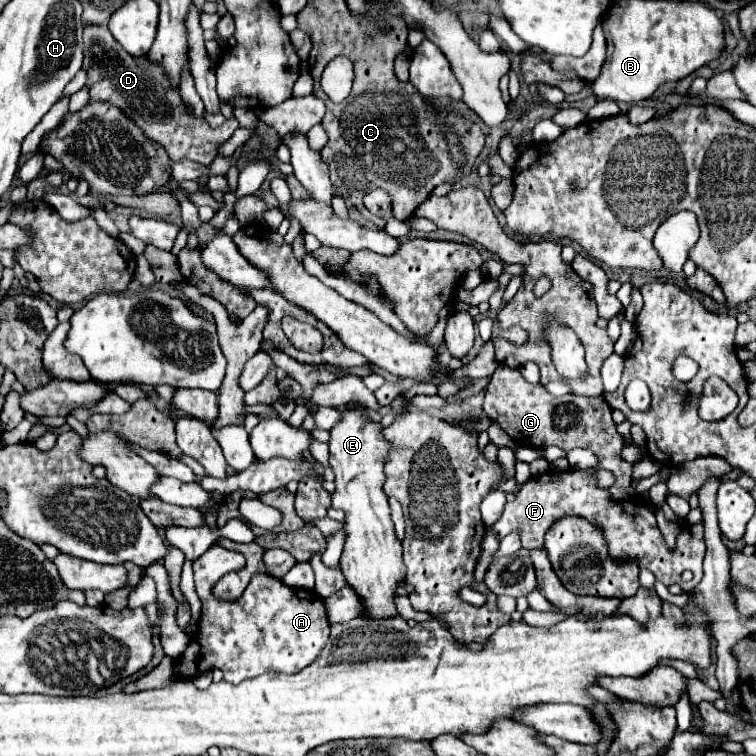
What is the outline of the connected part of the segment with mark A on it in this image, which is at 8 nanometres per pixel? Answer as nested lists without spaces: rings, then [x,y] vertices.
[[[214,544],[192,566],[196,592],[202,600],[202,616],[190,646],[184,656],[176,660],[176,676],[194,678],[206,670],[220,668],[226,682],[240,684],[246,678],[266,672],[296,674],[318,658],[320,648],[328,642],[330,622],[326,618],[324,600],[314,590],[294,588],[270,574],[258,572],[250,578],[250,584],[238,600],[220,602],[210,592],[216,584],[216,576],[242,570],[244,556]]]

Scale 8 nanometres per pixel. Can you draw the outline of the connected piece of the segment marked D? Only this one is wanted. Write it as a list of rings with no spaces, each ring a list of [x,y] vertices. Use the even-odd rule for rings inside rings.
[[[86,26],[84,28],[84,68],[88,70],[88,86],[90,86],[90,100],[108,100],[124,108],[128,116],[152,136],[152,140],[160,142],[172,162],[180,160],[194,160],[200,164],[210,164],[216,158],[216,146],[226,142],[232,132],[238,128],[236,118],[226,120],[220,128],[212,130],[206,122],[192,118],[180,96],[168,88],[168,80],[160,76],[160,68],[148,64],[148,60],[128,56],[120,44],[112,38],[106,26]]]

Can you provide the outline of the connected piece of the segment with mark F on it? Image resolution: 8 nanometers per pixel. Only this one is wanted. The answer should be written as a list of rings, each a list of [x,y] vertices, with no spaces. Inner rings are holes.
[[[590,466],[582,470],[568,470],[564,474],[546,472],[530,478],[526,484],[522,484],[520,492],[516,494],[516,500],[504,506],[500,520],[494,526],[490,526],[490,530],[494,532],[496,538],[504,538],[510,532],[520,532],[520,542],[524,548],[542,548],[544,534],[556,520],[564,516],[580,516],[586,518],[590,524],[600,526],[608,546],[608,554],[618,564],[634,560],[638,568],[648,568],[662,584],[670,586],[678,582],[684,590],[692,590],[702,580],[702,560],[706,554],[703,522],[694,525],[683,524],[683,545],[678,541],[674,550],[668,550],[656,526],[654,506],[650,502],[638,500],[640,496],[628,500],[614,500],[608,488],[598,486],[596,482],[598,470],[600,470],[598,466]],[[684,570],[690,570],[694,574],[694,578],[686,584],[680,580],[680,574]]]

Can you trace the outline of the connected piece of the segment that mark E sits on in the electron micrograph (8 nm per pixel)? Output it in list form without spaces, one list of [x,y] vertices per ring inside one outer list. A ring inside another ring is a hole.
[[[348,402],[340,412],[340,422],[330,430],[330,468],[334,472],[332,508],[344,512],[344,550],[340,568],[348,584],[364,596],[368,616],[390,618],[396,616],[394,590],[404,580],[402,546],[396,538],[394,524],[390,520],[388,498],[382,492],[384,484],[384,460],[392,450],[392,444],[382,434],[382,424],[372,422],[364,404]]]

